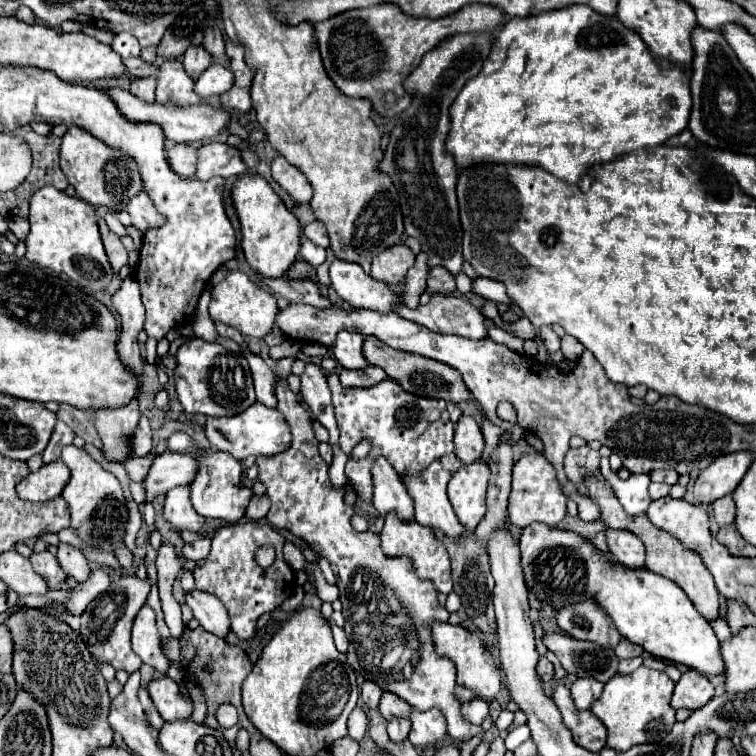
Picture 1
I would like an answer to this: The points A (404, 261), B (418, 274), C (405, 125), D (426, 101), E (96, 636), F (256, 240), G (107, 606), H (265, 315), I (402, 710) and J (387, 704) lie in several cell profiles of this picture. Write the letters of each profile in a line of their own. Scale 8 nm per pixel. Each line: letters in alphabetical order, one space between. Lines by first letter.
A
B
C D
E G
F
H
I J

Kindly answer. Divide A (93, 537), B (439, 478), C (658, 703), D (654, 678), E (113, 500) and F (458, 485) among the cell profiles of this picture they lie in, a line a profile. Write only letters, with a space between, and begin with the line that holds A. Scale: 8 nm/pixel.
A E
B
C D
F

